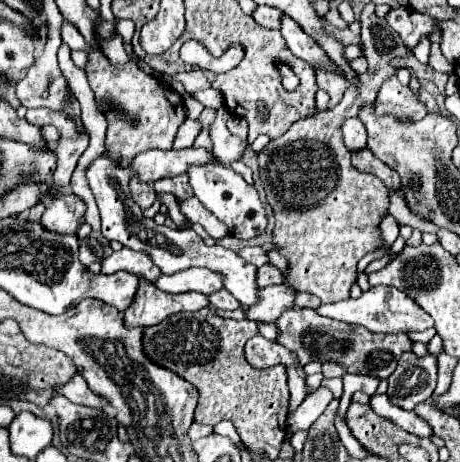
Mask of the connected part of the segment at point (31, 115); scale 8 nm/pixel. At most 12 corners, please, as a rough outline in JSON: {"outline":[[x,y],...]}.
{"outline":[[27,110],[35,126],[51,124],[61,132],[55,148],[52,185],[68,191],[79,156],[89,144],[61,112]]}

